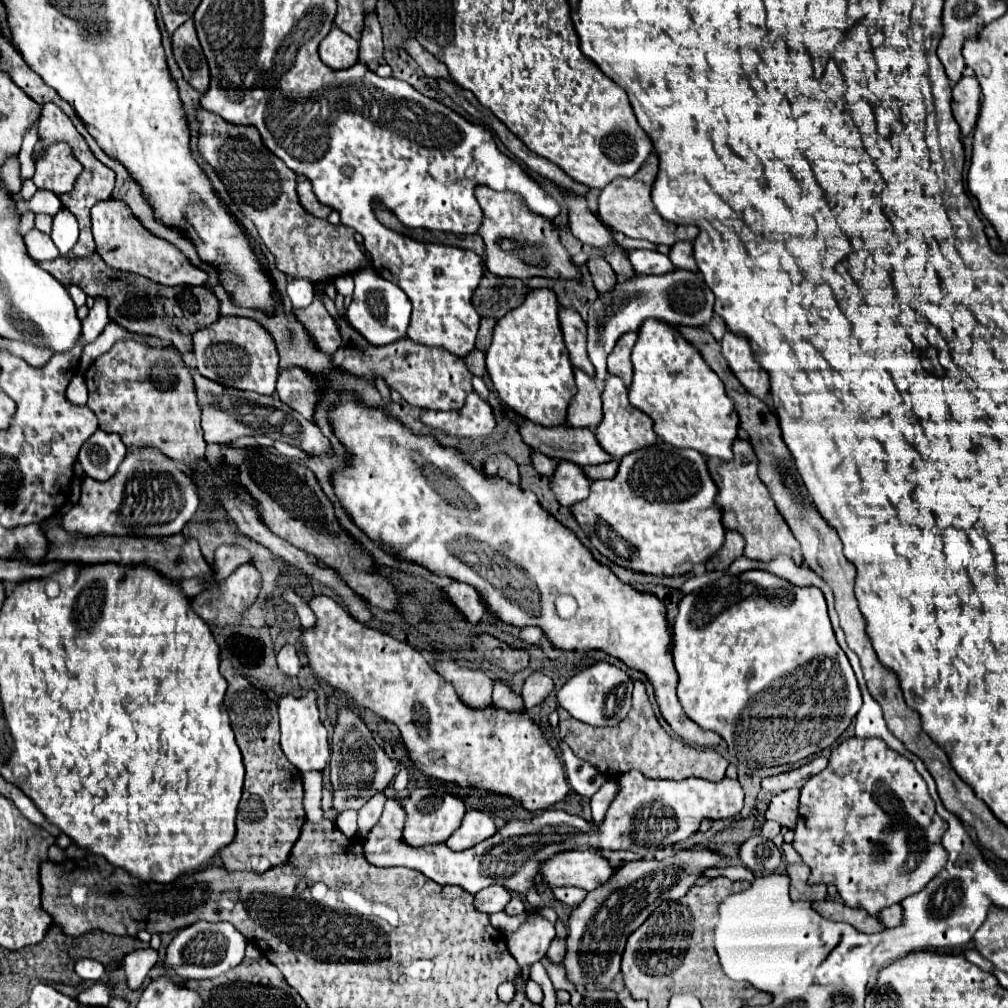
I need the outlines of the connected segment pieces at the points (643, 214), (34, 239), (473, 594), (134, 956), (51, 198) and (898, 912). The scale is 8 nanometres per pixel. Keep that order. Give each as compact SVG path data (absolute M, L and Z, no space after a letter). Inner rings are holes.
M652 152L648 156L648 160L644 162L644 166L636 172L636 176L632 178L616 178L612 180L598 196L598 214L600 214L600 220L616 230L616 232L622 232L630 238L644 238L652 244L664 244L664 246L672 246L676 244L678 240L694 240L698 236L698 228L694 224L690 226L682 226L682 224L672 224L668 220L664 220L652 200L650 200L650 190L652 190L652 184L656 180L656 174L658 174L658 154Z
M30 230L24 234L24 246L28 250L28 256L34 262L44 262L44 260L54 260L60 256L58 248L54 246L52 238L46 234L40 234L38 230Z
M454 580L448 588L442 588L442 594L460 610L460 614L464 616L466 622L470 622L470 624L480 622L480 618L484 614L484 610L482 610L484 602L480 600L480 594L472 586ZM478 604L480 604L480 610L472 610L472 606L478 608Z
M146 948L146 950L140 950L140 952L136 950L136 952L128 954L120 962L120 968L126 972L126 982L128 982L130 990L138 990L142 986L148 972L156 964L156 960L158 960L158 952L152 950L152 948Z
M38 190L30 200L16 200L16 208L20 210L20 214L24 214L24 212L50 212L50 214L56 214L62 206L60 206L60 200L58 200L56 194Z
M894 904L894 906L890 906L890 908L884 908L884 910L878 914L878 918L882 920L882 924L884 924L886 928L894 928L894 926L898 926L898 924L902 922L902 906L900 906L900 904Z

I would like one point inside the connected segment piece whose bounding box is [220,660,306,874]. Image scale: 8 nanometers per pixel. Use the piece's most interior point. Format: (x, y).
(270, 816)

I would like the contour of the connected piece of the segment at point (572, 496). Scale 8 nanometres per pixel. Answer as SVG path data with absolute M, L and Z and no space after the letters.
M558 462L550 480L550 488L562 506L572 506L588 496L590 480L584 476L580 466L572 462Z

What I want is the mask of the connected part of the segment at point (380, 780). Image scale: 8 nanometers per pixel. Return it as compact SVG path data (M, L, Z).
M348 708L338 710L336 728L332 734L332 756L330 756L330 784L332 784L332 808L336 816L344 810L360 810L374 794L384 792L390 780L396 776L398 762L388 758L386 752L374 742L372 732L366 728L362 718Z

